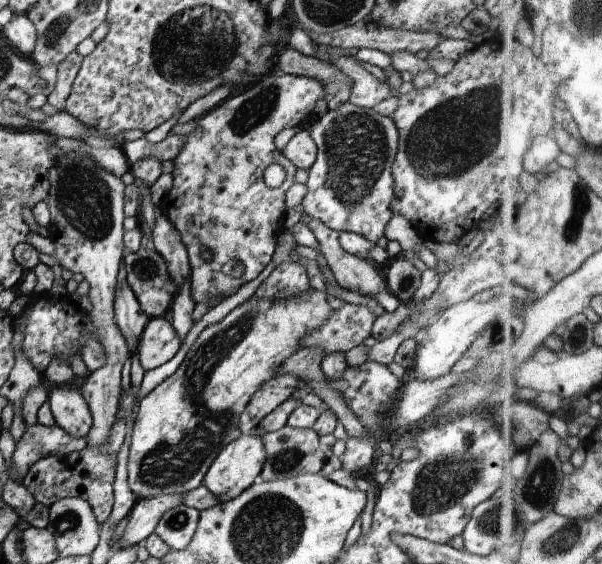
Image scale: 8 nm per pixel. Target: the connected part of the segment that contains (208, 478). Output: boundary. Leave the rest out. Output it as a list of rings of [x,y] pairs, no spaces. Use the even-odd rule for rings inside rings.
[[[251,435],[240,436],[234,442],[230,442],[228,446],[224,446],[224,449],[216,456],[216,460],[203,478],[203,486],[220,502],[229,502],[260,479],[264,462],[266,462],[266,450],[264,450],[262,438]]]

